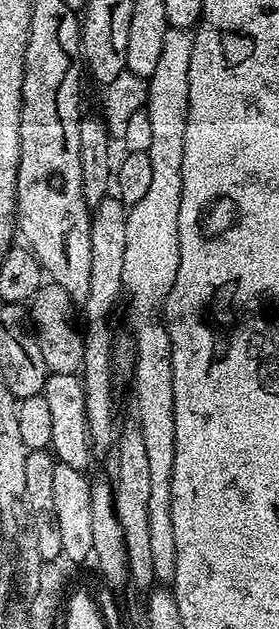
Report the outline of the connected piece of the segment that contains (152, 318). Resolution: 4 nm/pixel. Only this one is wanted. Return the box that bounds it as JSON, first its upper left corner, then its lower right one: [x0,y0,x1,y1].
[102,27,193,580]

